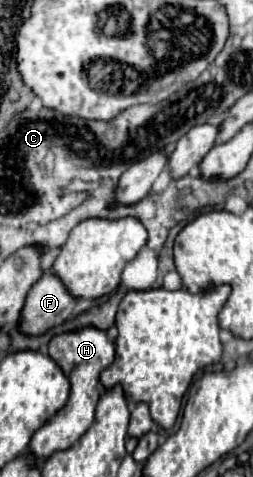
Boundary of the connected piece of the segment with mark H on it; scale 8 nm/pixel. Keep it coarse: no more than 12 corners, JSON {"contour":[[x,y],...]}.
{"contour":[[98,327],[54,335],[50,357],[70,379],[66,405],[34,433],[40,461],[92,425],[100,371],[116,345]]}

